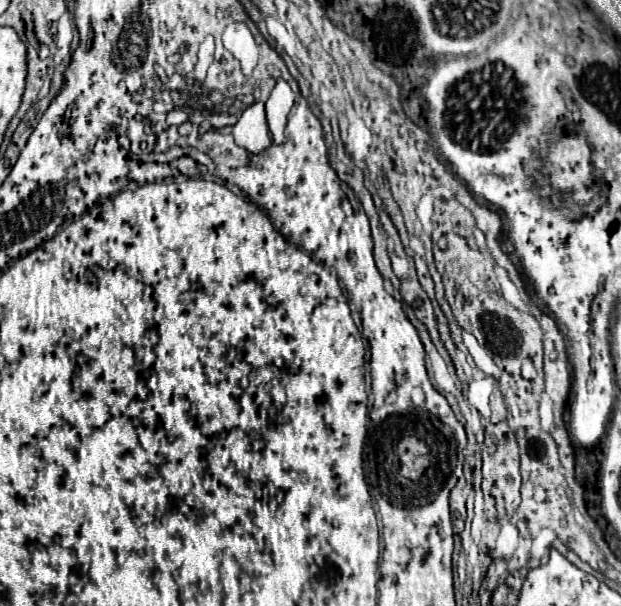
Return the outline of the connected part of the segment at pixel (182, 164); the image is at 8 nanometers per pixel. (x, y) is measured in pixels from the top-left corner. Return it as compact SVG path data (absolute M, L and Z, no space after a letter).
M183 156L176 162L176 167L172 164L168 164L173 169L173 175L184 174L188 175L190 178L194 176L194 173L198 172L197 163L189 156Z

